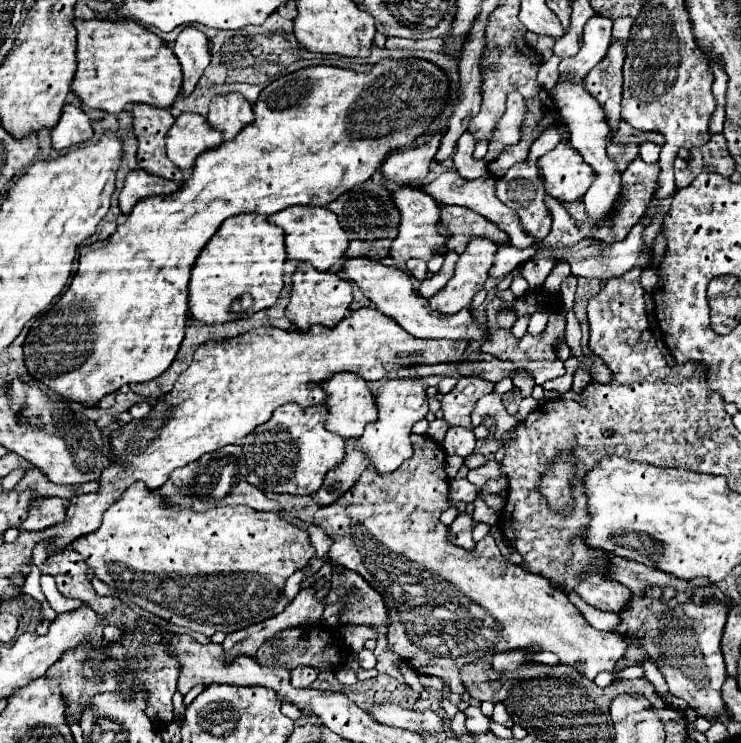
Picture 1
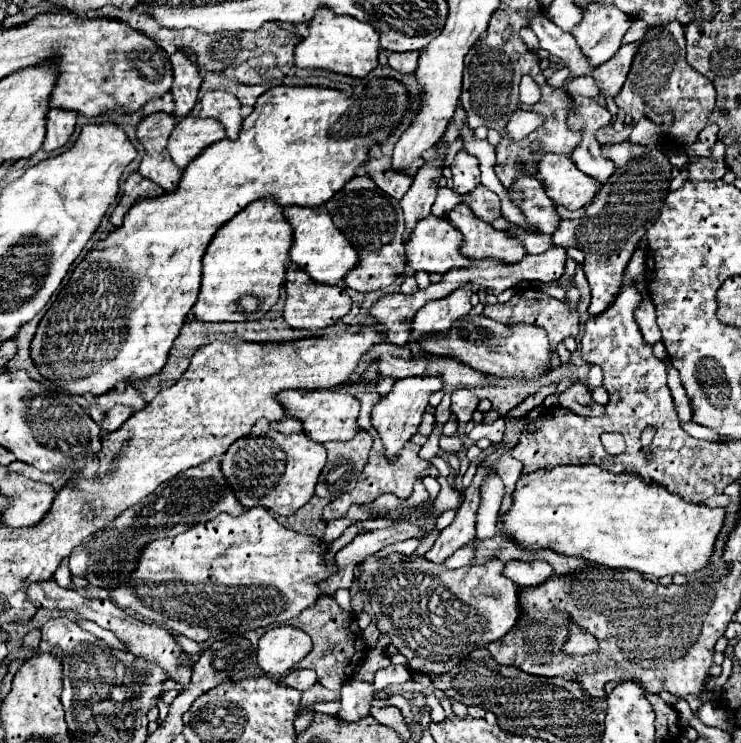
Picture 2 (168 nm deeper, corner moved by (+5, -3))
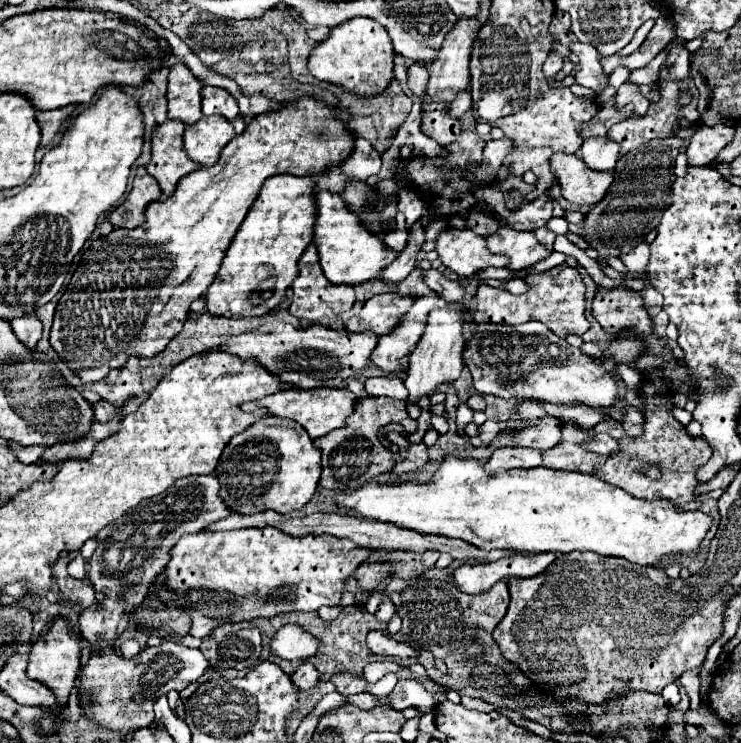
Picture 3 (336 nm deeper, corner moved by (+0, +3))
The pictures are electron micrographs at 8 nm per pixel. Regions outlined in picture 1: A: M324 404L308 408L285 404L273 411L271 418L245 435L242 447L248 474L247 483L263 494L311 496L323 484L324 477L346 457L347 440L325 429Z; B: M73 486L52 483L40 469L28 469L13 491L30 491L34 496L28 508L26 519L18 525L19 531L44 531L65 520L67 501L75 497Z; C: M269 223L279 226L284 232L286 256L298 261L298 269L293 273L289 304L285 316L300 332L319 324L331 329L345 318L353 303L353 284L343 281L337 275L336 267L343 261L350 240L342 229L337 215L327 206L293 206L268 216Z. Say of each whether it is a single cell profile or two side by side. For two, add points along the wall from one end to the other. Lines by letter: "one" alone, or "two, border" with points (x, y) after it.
A: one
B: two, border (34, 498), (55, 495), (66, 501)
C: two, border (300, 263), (309, 263), (318, 271), (335, 270)

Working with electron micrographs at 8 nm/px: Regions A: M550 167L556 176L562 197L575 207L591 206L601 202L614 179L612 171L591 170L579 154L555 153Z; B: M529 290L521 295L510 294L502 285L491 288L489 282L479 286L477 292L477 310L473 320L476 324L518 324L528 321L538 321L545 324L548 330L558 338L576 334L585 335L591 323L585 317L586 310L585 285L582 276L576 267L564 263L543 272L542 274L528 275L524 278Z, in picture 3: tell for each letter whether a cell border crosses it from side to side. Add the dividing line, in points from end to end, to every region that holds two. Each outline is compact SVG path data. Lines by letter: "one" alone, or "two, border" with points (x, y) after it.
A: one
B: one

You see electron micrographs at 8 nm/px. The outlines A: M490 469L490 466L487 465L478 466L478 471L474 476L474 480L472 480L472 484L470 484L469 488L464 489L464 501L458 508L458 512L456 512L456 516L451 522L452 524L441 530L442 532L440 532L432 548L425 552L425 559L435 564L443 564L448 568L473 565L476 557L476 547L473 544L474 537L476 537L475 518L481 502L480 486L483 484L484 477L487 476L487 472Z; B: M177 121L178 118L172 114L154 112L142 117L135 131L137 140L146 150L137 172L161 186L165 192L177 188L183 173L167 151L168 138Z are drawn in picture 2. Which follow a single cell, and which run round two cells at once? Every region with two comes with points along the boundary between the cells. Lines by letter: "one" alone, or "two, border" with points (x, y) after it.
A: two, border (472, 541), (458, 548), (443, 563)
B: one

